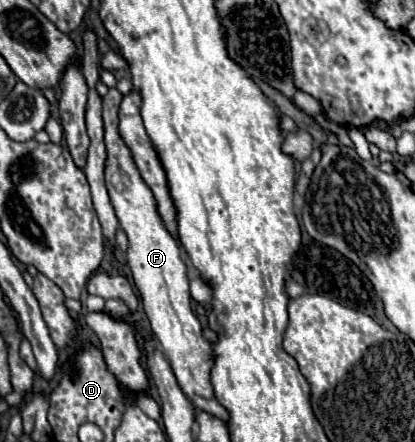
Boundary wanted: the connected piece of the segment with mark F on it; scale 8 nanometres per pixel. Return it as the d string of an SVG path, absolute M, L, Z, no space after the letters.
M110 89L102 99L102 115L104 115L104 143L106 143L106 189L110 193L110 203L116 211L120 227L128 235L128 265L132 269L134 285L142 297L144 311L148 315L152 333L162 345L162 353L172 365L172 371L178 379L180 389L194 403L194 407L216 415L226 421L228 411L218 405L214 399L214 391L210 385L210 343L202 337L202 327L196 315L192 313L192 299L188 293L188 269L182 257L182 249L178 247L172 233L168 233L158 207L154 193L144 185L140 171L136 169L132 151L124 145L124 139L118 131L118 111L122 93L118 89Z

